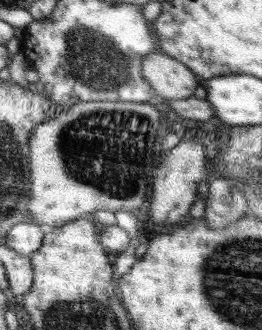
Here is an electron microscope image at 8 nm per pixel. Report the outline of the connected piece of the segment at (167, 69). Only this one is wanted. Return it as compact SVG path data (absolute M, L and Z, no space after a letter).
M151 52L144 56L141 60L141 73L144 80L153 88L158 100L186 100L194 93L199 86L200 79L179 60L173 59L171 56L162 52Z

